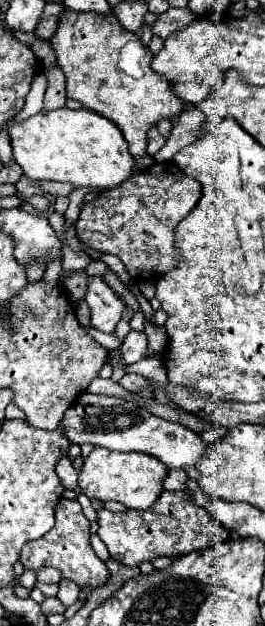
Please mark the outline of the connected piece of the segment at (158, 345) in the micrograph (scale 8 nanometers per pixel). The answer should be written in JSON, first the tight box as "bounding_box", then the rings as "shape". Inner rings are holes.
{"bounding_box":[144,319,167,357],"shape":[[[145,319],[144,332],[148,338],[148,353],[146,357],[154,357],[161,353],[167,344],[167,333],[165,327],[149,324],[149,321]]]}

